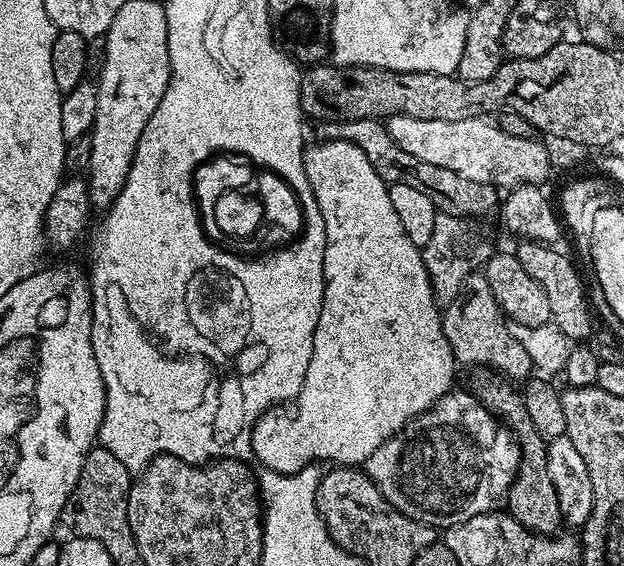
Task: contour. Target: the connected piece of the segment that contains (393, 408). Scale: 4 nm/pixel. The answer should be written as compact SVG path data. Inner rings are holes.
M344 138L323 140L317 146L309 145L304 152L304 167L306 168L306 180L310 180L310 188L314 192L314 200L322 212L322 220L326 228L326 248L324 249L324 299L322 300L322 312L318 316L318 328L314 328L314 348L310 356L310 368L306 368L306 380L302 384L300 394L294 399L296 415L291 418L288 414L276 414L275 409L269 408L252 426L252 453L255 461L261 462L264 470L273 470L276 474L296 474L303 466L311 466L313 463L325 464L332 462L336 466L359 467L386 440L390 440L412 418L416 418L422 412L430 409L444 394L453 389L452 377L458 371L458 363L452 355L450 344L444 335L442 328L442 310L436 305L430 278L426 272L424 255L421 247L418 247L407 236L398 212L394 210L388 195L389 183L374 172L374 164L366 160L366 152L358 148L352 142Z

